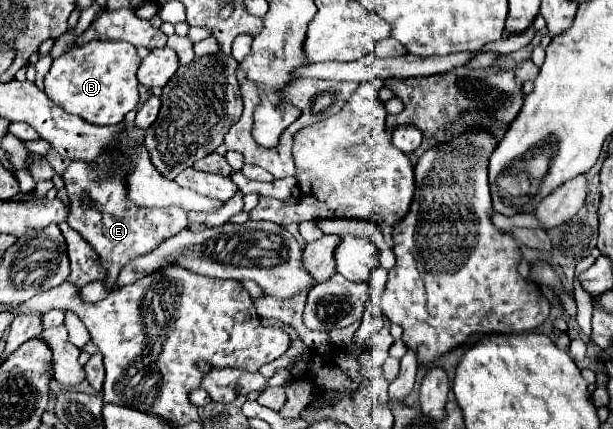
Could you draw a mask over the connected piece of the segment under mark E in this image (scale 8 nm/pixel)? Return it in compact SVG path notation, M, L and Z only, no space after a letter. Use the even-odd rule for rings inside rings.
M71 160L61 178L65 182L65 190L71 204L67 224L77 230L101 256L101 262L107 268L105 286L115 280L115 272L119 272L119 268L123 268L127 260L133 260L143 252L151 252L151 248L155 248L159 240L165 240L167 236L173 236L175 232L181 232L187 226L187 214L181 208L139 206L129 198L125 182L111 180L109 184L99 184L91 180L91 170L83 160ZM85 196L89 196L91 200L89 206L83 204Z

